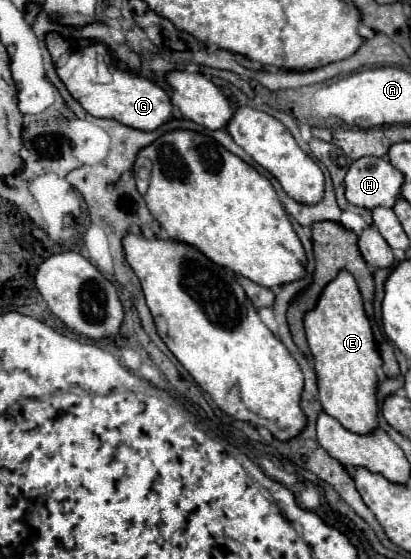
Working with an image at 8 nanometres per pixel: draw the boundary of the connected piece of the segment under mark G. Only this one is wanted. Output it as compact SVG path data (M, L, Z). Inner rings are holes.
M57 34L47 36L47 48L53 56L53 62L57 66L57 74L71 92L71 96L91 114L97 118L113 118L121 124L129 124L129 128L137 128L143 132L153 132L161 124L169 122L173 118L173 104L171 98L163 88L159 88L155 82L141 78L129 70L121 70L117 64L113 64L113 58L107 50L107 46L95 42L81 42L83 48L73 48L71 42L63 40ZM103 56L103 60L109 64L113 80L111 82L97 82L97 62L95 58Z

